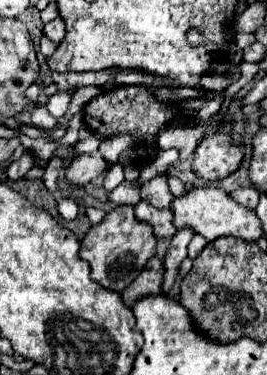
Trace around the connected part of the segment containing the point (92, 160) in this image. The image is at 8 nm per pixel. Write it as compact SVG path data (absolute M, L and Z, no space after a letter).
M93 152L93 154L81 154L77 158L71 160L71 164L67 166L67 180L71 184L83 186L87 182L91 182L93 178L97 178L99 174L107 172L113 164L107 162L101 152Z

